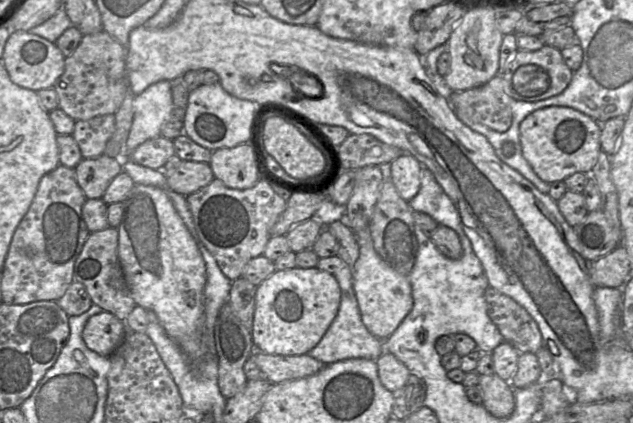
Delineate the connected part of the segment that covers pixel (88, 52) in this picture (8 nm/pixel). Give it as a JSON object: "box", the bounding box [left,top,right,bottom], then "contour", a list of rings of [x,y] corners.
{"box":[52,30,129,121],"contour":[[[104,30],[83,35],[76,50],[65,57],[64,72],[52,88],[58,96],[58,107],[74,121],[115,114],[129,93],[126,48]]]}

